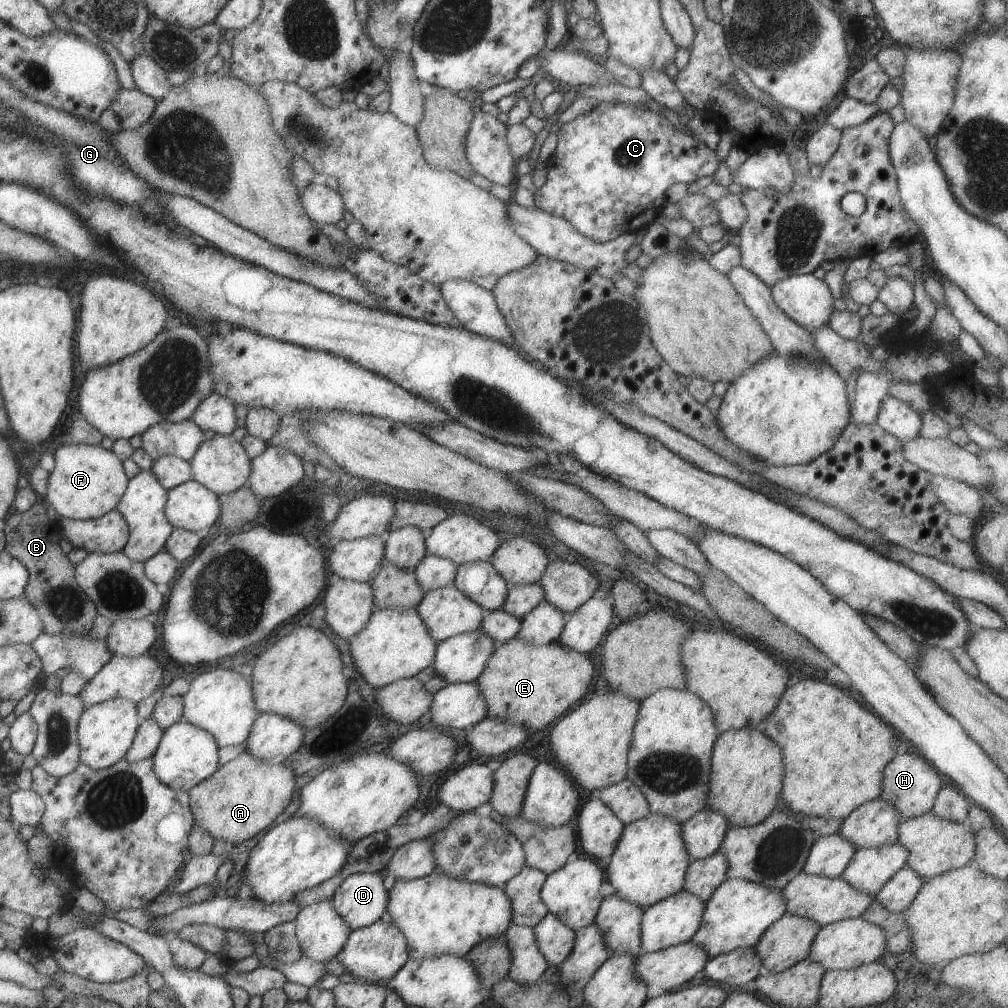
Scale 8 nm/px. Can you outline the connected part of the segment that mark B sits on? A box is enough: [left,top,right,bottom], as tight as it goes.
[1,499,98,635]

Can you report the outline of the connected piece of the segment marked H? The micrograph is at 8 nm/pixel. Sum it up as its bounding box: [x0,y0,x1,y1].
[881,753,944,820]

